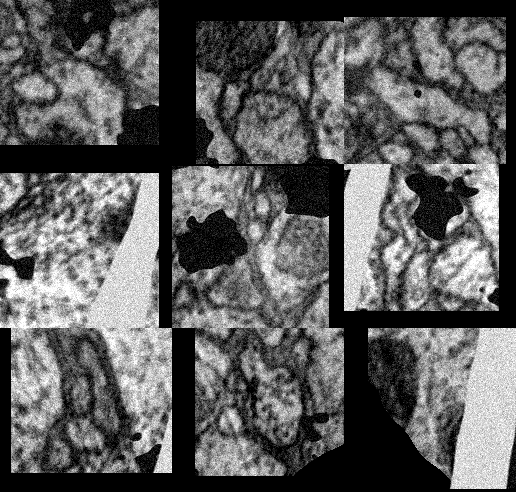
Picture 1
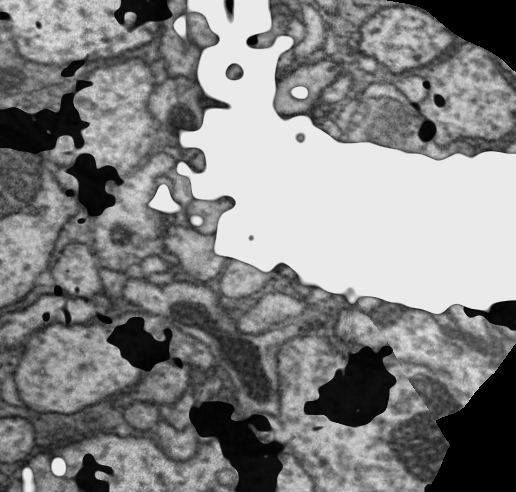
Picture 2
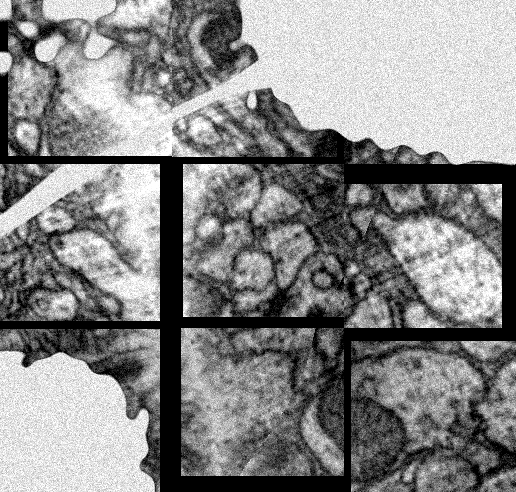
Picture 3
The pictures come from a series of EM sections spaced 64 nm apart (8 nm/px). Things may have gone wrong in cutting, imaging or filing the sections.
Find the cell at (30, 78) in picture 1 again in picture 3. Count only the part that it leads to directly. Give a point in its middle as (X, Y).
(53, 305)

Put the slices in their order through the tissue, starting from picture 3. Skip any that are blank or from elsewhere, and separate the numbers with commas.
3, 2, 1

